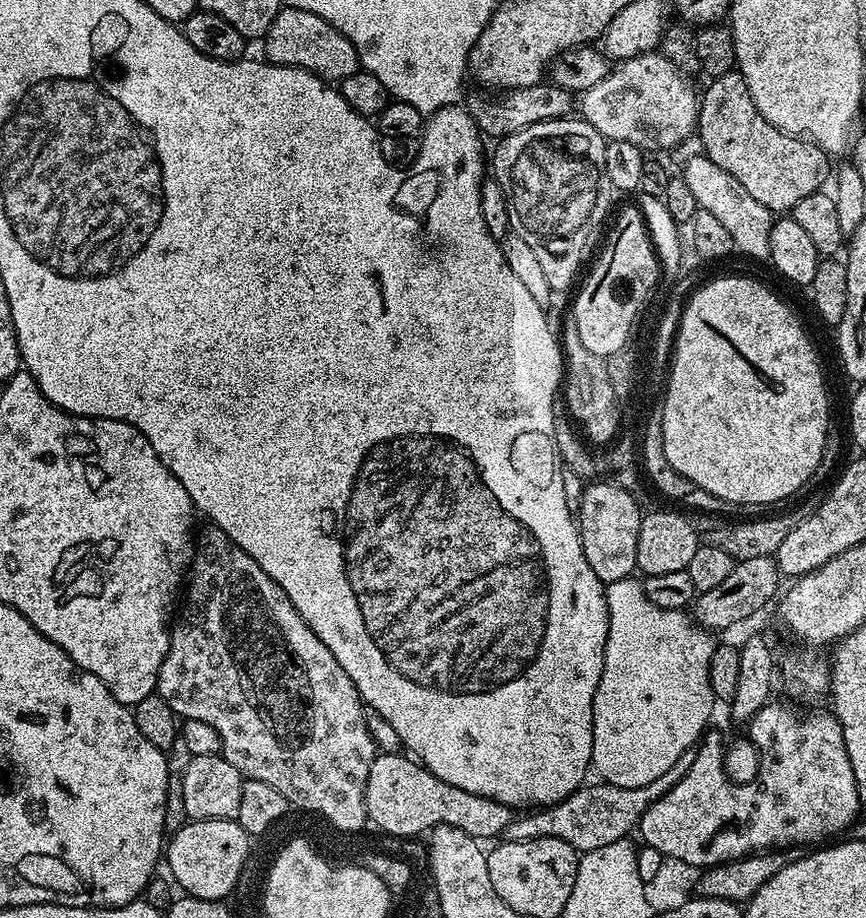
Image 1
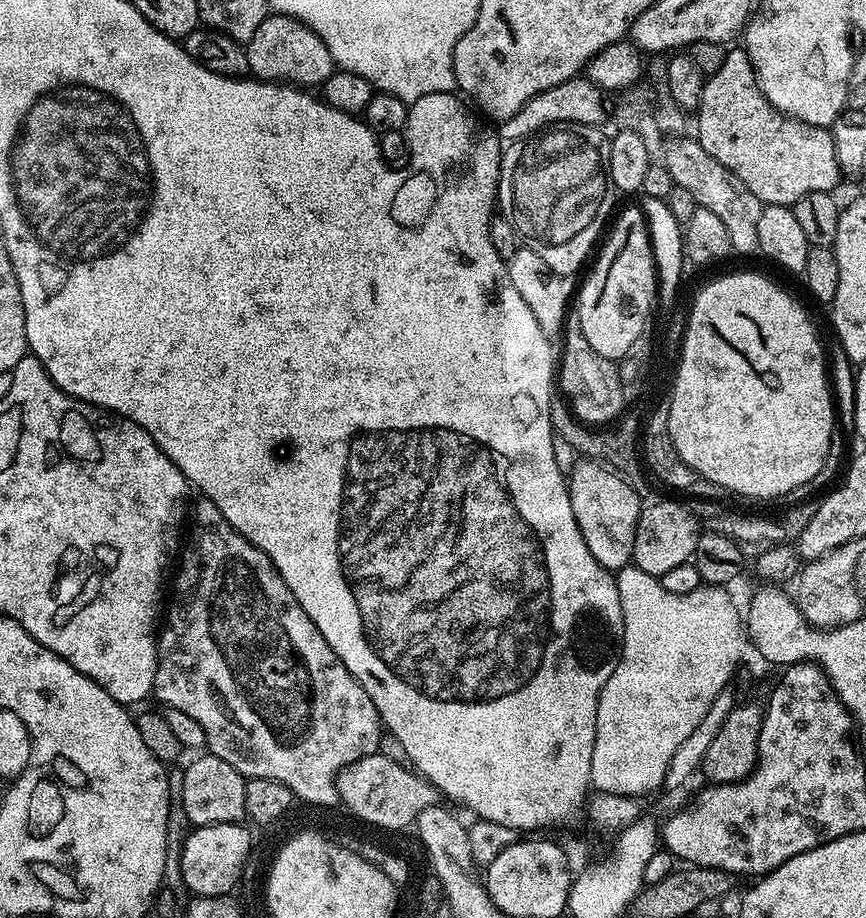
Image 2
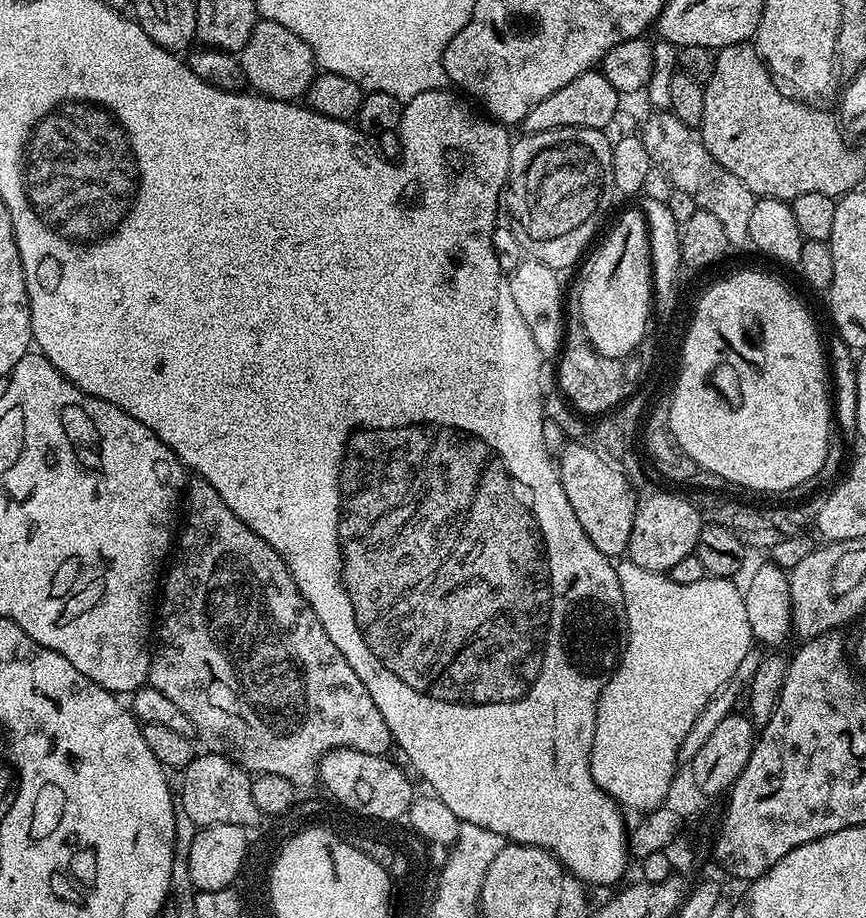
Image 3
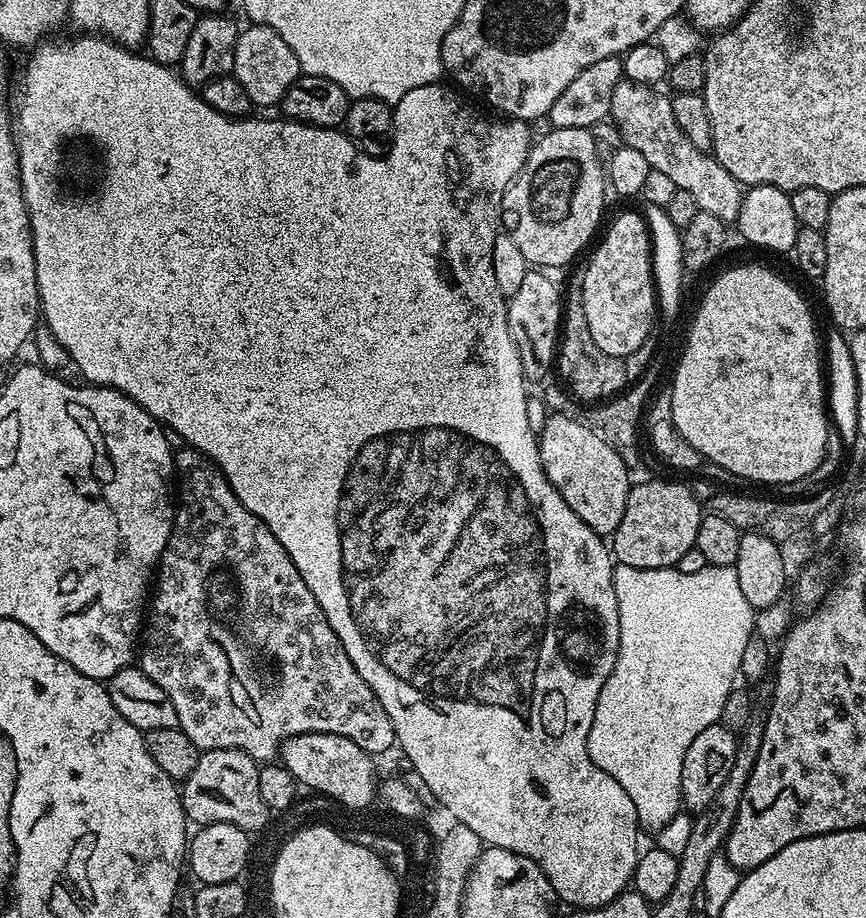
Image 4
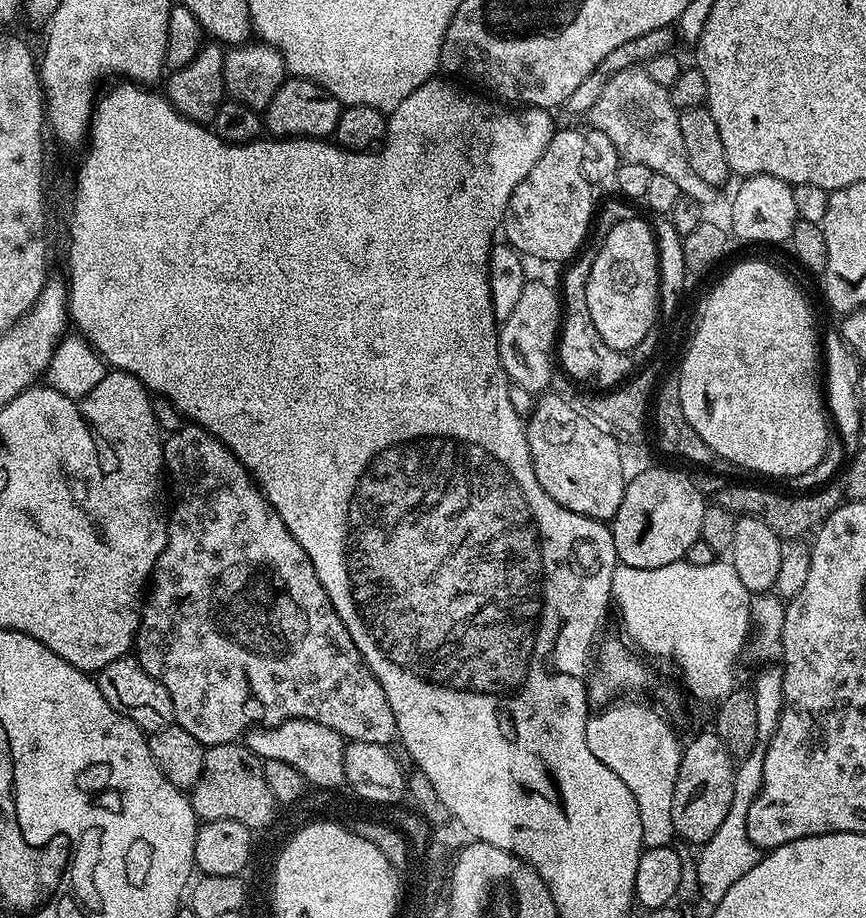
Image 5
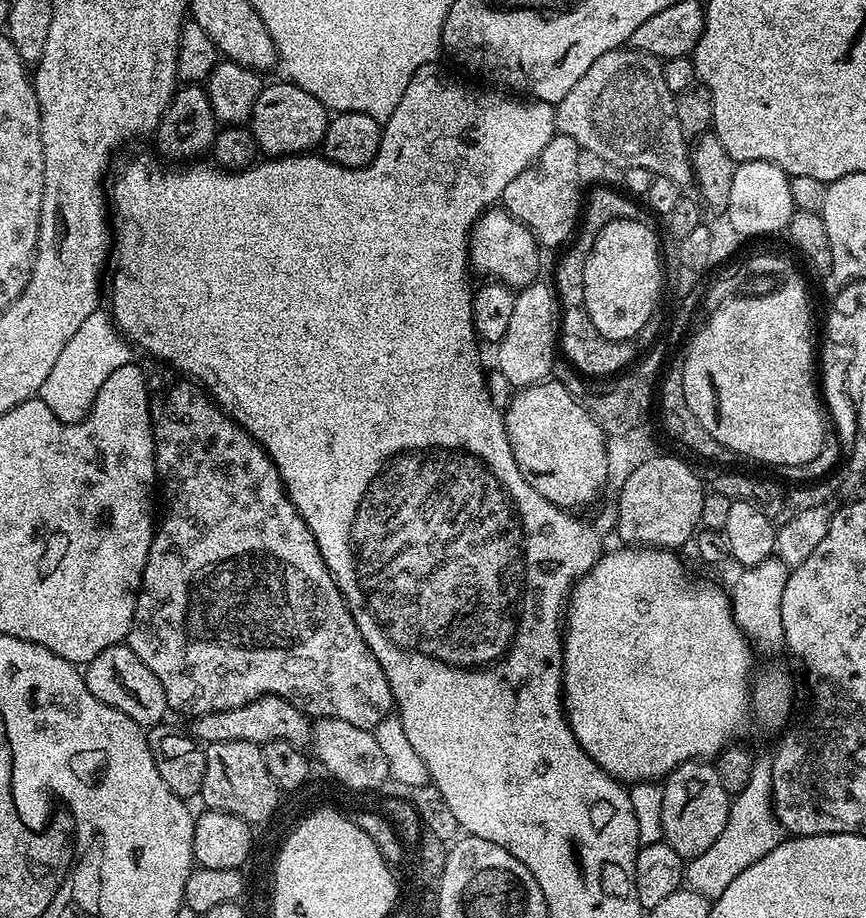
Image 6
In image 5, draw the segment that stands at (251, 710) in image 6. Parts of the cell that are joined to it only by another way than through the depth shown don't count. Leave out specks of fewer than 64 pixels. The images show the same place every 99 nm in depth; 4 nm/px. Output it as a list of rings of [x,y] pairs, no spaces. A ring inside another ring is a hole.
[[[284,720],[271,726],[256,726],[247,733],[246,746],[256,756],[267,755],[276,758],[278,762],[286,762],[286,766],[294,766],[301,778],[312,777],[319,784],[336,784],[340,780],[340,746],[345,742],[330,726],[322,726],[309,720]]]

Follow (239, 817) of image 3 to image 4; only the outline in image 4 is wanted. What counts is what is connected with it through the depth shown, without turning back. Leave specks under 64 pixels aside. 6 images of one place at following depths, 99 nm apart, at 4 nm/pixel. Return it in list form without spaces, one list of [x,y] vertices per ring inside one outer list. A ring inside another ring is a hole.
[[[209,748],[201,751],[194,774],[182,784],[184,811],[191,823],[203,826],[222,818],[235,820],[243,827],[256,828],[264,823],[264,805],[260,804],[254,762],[240,748]]]

